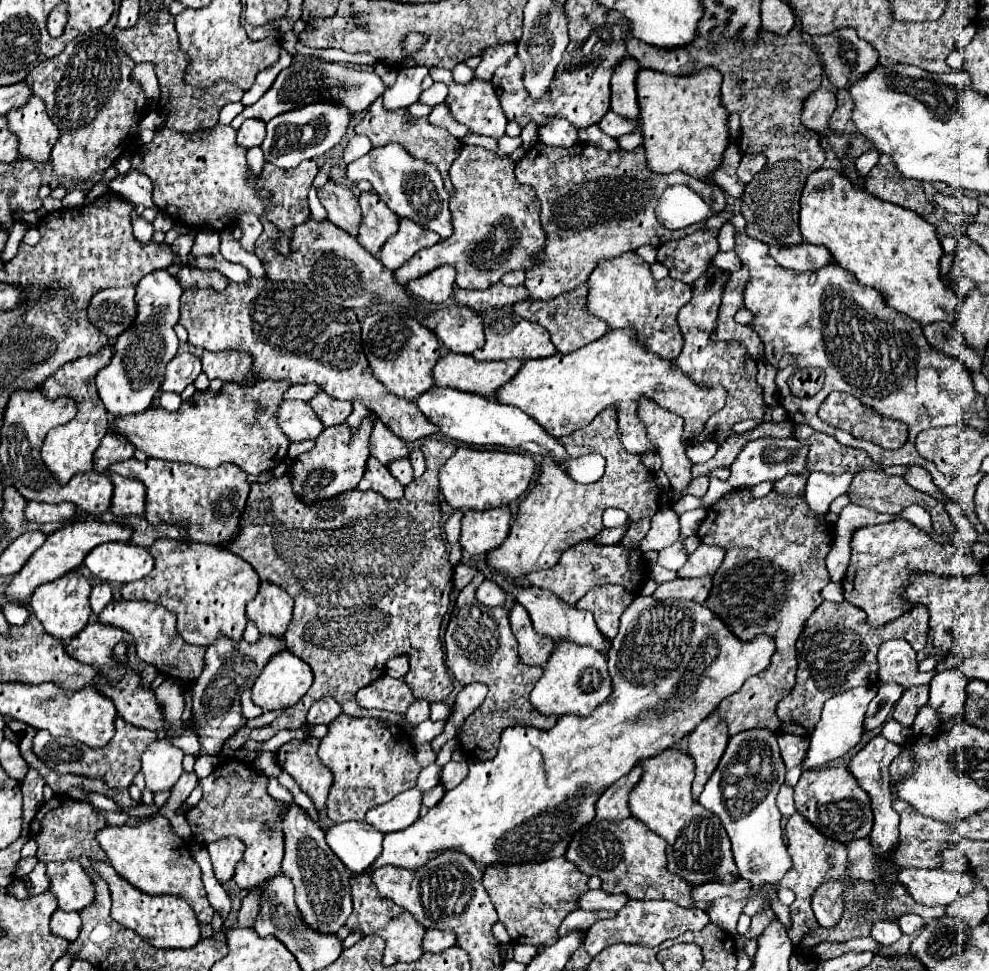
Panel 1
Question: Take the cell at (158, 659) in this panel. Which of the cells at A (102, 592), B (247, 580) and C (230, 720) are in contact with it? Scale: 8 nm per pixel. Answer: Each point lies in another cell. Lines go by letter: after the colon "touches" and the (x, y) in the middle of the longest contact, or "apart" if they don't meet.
A: touches (104, 608)
B: touches (173, 612)
C: touches (203, 667)

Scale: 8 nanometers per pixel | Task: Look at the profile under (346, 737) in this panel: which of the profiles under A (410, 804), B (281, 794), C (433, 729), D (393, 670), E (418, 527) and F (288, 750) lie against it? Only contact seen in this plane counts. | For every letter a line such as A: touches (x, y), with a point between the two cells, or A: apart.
A: touches (387, 801)
B: apart
C: touches (411, 739)
D: apart
E: touches (377, 719)
F: touches (328, 769)

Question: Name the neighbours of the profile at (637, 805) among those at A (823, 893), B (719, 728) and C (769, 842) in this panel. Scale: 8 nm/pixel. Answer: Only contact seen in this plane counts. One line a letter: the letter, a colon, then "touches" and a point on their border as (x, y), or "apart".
A: apart
B: touches (693, 777)
C: touches (726, 833)

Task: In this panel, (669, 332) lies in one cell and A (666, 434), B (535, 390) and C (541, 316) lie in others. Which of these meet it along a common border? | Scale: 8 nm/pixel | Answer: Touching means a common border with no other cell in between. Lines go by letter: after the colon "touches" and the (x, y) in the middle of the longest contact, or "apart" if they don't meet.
A: apart
B: touches (642, 343)
C: touches (592, 313)

